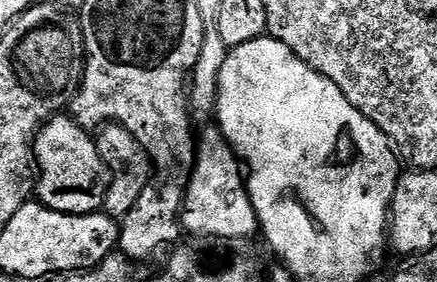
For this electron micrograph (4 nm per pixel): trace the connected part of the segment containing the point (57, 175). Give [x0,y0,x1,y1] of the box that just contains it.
[34,116,108,214]

